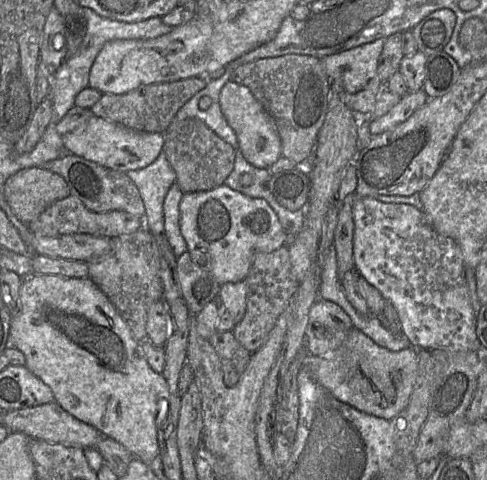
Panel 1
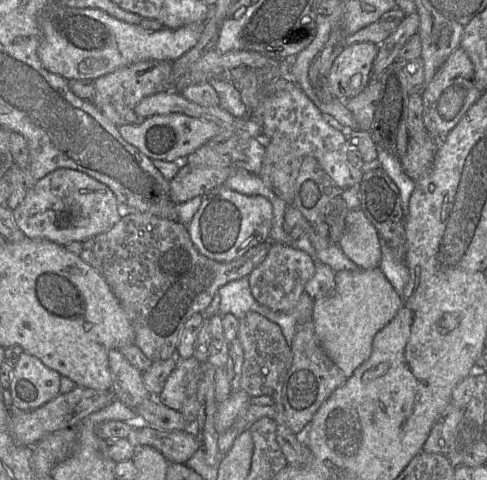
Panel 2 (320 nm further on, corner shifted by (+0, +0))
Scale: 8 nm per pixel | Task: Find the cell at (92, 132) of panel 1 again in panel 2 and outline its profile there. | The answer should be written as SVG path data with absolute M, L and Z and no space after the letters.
M173 113L154 115L139 124L118 127L121 137L151 160L181 162L221 132L214 122Z

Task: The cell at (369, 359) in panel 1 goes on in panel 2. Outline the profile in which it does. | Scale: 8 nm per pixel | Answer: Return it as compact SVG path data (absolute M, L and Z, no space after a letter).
M379 267L336 272L333 294L314 301L312 321L316 335L347 379L369 358L375 335L395 317L400 307L401 297Z

